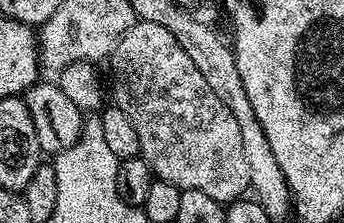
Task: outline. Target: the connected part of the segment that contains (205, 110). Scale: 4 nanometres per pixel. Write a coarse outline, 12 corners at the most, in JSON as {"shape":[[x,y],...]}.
{"shape":[[170,29],[112,52],[114,105],[155,178],[249,190],[234,113]]}

